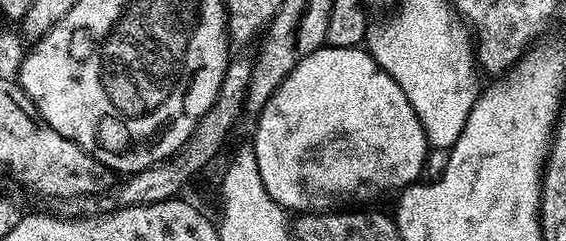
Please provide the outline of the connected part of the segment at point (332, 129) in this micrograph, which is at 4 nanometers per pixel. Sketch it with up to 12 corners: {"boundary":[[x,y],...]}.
{"boundary":[[361,47],[295,63],[257,113],[287,210],[426,164],[402,87]]}

